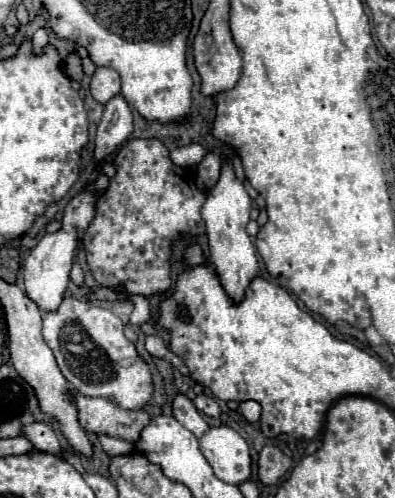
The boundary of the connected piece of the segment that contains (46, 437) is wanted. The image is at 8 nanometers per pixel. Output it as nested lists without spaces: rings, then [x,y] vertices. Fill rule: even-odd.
[[[35,422],[31,426],[23,426],[23,436],[35,444],[35,450],[43,450],[43,452],[51,452],[51,454],[59,454],[59,450],[61,450],[57,434],[49,424]]]

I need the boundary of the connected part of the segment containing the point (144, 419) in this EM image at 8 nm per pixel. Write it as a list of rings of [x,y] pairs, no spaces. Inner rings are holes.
[[[69,390],[69,394],[77,406],[79,424],[87,432],[107,434],[135,444],[141,430],[151,422],[151,416],[145,410],[123,410],[107,398],[87,398],[75,390]]]

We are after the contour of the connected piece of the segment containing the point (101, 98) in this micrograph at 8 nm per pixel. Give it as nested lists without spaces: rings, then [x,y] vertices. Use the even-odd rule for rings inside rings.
[[[97,68],[91,78],[91,94],[97,102],[105,104],[115,94],[121,92],[121,80],[119,74],[113,68]]]

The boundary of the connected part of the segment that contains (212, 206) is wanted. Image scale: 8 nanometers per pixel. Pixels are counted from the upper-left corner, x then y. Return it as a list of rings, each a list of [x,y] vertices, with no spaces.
[[[223,164],[221,178],[213,186],[213,190],[207,196],[207,202],[201,208],[203,220],[207,224],[207,238],[209,238],[209,250],[211,250],[211,262],[215,266],[215,272],[229,294],[233,302],[241,302],[245,298],[245,290],[249,288],[251,280],[259,274],[259,262],[257,262],[257,250],[245,232],[245,226],[249,222],[251,212],[251,198],[243,184],[237,180],[233,168],[229,164]]]

